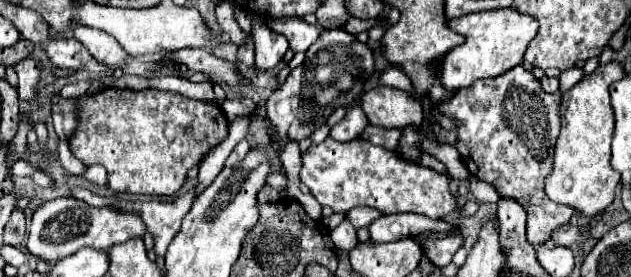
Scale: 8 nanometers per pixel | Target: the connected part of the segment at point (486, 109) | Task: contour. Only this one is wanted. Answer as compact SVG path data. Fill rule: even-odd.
M520 65L520 67L514 67L512 71L508 71L508 75L498 75L496 79L480 79L472 87L456 91L456 95L452 99L448 99L440 105L434 105L436 111L460 121L460 127L456 127L452 131L434 127L438 141L454 145L458 149L464 165L468 167L468 171L476 179L492 183L502 199L514 199L516 203L520 203L524 207L524 211L528 213L526 239L534 247L544 245L550 239L552 231L566 225L574 213L572 207L550 201L544 191L544 181L552 173L552 165L554 165L554 147L556 147L556 137L560 131L560 101L562 101L560 91L546 93L540 87L538 79Z

